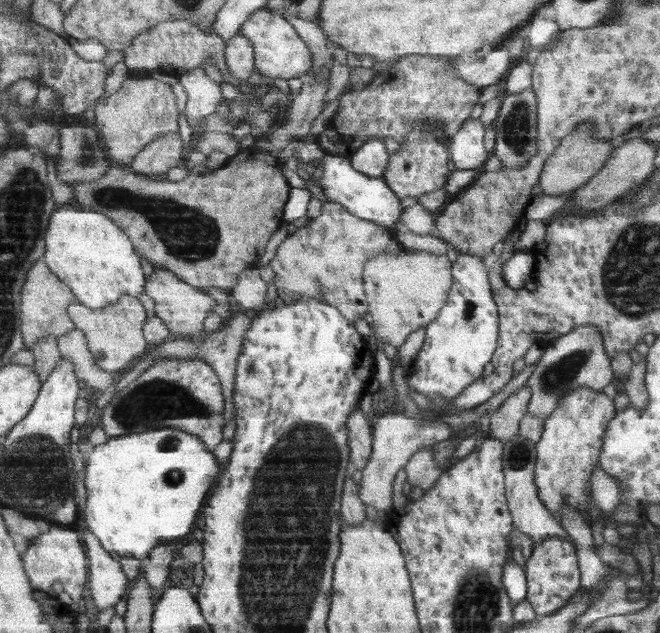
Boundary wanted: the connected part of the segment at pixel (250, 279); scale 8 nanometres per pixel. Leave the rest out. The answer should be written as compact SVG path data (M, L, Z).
M251 266L240 274L231 293L243 310L261 310L267 307L267 282L263 280L257 266Z

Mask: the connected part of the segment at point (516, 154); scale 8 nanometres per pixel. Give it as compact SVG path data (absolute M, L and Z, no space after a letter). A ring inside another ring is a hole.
M526 88L517 94L508 94L501 100L501 104L492 122L494 125L494 149L495 155L501 166L505 168L518 168L524 165L537 151L536 132L536 95L530 88Z

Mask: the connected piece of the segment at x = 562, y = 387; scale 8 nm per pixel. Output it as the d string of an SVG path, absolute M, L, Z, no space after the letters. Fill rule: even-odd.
M593 325L577 326L567 334L557 337L552 344L543 347L543 353L526 380L531 394L527 412L543 420L556 408L557 401L570 390L584 386L601 391L613 378L609 361L610 358L607 358L602 345L601 335Z

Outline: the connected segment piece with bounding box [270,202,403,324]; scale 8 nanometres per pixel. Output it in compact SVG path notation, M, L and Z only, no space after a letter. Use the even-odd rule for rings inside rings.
M324 202L321 216L310 219L307 226L289 235L270 265L276 272L278 296L286 304L297 298L319 298L336 306L349 322L356 324L359 319L370 318L363 280L366 264L381 253L399 255L401 250L389 229L358 218L341 204Z

